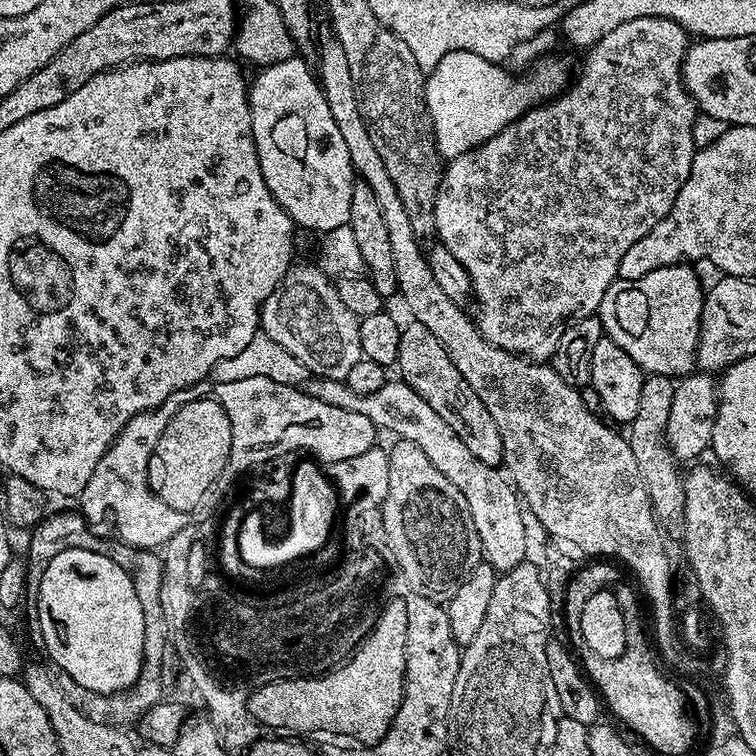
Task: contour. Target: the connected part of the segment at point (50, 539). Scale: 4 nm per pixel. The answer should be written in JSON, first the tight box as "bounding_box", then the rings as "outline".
{"bounding_box":[22,511,170,721],"outline":[[[79,511],[73,512],[56,512],[45,515],[43,520],[31,529],[32,537],[28,540],[28,556],[26,555],[26,594],[24,595],[24,603],[22,613],[29,622],[35,622],[38,618],[38,590],[42,586],[42,574],[46,574],[46,566],[50,566],[50,562],[54,562],[54,558],[58,558],[58,554],[62,554],[66,550],[94,550],[98,554],[102,554],[106,558],[110,558],[110,562],[114,562],[114,566],[122,566],[122,570],[126,570],[126,574],[132,580],[134,586],[134,594],[138,594],[138,606],[140,607],[139,623],[144,623],[144,652],[142,648],[142,659],[140,662],[140,672],[136,676],[136,682],[131,688],[127,689],[124,704],[128,708],[124,708],[120,712],[120,716],[124,720],[139,721],[146,713],[151,710],[160,701],[165,699],[164,693],[164,655],[170,652],[170,627],[167,624],[166,613],[162,608],[162,584],[164,574],[164,562],[159,551],[151,548],[135,548],[129,544],[125,544],[119,538],[113,538],[111,535],[100,536],[97,529],[91,528],[88,521],[84,519]]]}

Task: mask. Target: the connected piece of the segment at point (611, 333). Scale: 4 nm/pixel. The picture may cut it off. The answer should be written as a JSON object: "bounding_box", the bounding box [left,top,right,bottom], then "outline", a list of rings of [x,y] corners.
{"bounding_box":[598,264,705,378],"outline":[[[675,264],[654,270],[641,280],[618,278],[602,298],[598,315],[605,337],[618,342],[645,373],[676,378],[693,369],[705,289],[700,288],[692,268]]]}

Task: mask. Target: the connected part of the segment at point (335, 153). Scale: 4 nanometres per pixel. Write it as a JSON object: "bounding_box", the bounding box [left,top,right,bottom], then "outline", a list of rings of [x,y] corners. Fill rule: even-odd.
{"bounding_box":[249,56,356,233],"outline":[[[298,56],[263,67],[249,85],[251,128],[267,188],[295,225],[326,233],[348,223],[356,175],[346,142],[326,102],[323,85]]]}

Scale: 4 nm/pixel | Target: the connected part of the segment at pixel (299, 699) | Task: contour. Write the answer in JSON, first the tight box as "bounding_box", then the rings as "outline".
{"bounding_box":[248,603,406,746],"outline":[[[394,603],[389,605],[384,618],[377,628],[376,635],[368,641],[361,649],[360,655],[353,664],[344,668],[343,673],[329,676],[322,681],[312,683],[293,684],[291,680],[279,680],[273,684],[261,684],[249,695],[248,709],[252,717],[257,717],[264,704],[270,707],[270,715],[266,720],[268,723],[285,728],[288,732],[333,732],[336,736],[349,736],[352,742],[360,746],[371,746],[377,744],[390,730],[394,718],[400,709],[400,703],[404,697],[404,675],[406,674],[404,659],[404,632],[405,613],[404,604]]]}

